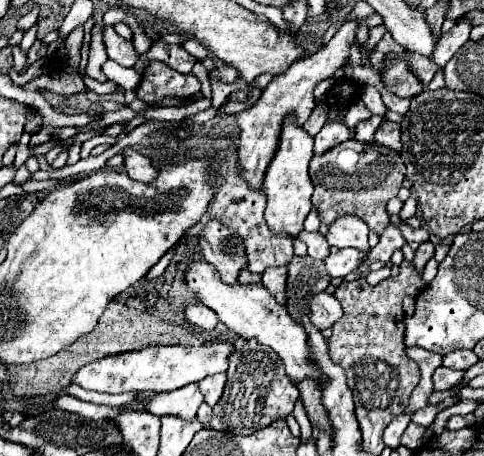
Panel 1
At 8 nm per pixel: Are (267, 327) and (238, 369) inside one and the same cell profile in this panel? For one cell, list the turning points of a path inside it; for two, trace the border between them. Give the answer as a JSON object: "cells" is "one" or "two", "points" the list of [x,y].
{"cells":"two","points":[[239,338],[246,341],[255,339],[259,344],[268,346],[273,352],[276,352],[284,364],[286,375],[297,386]]}

